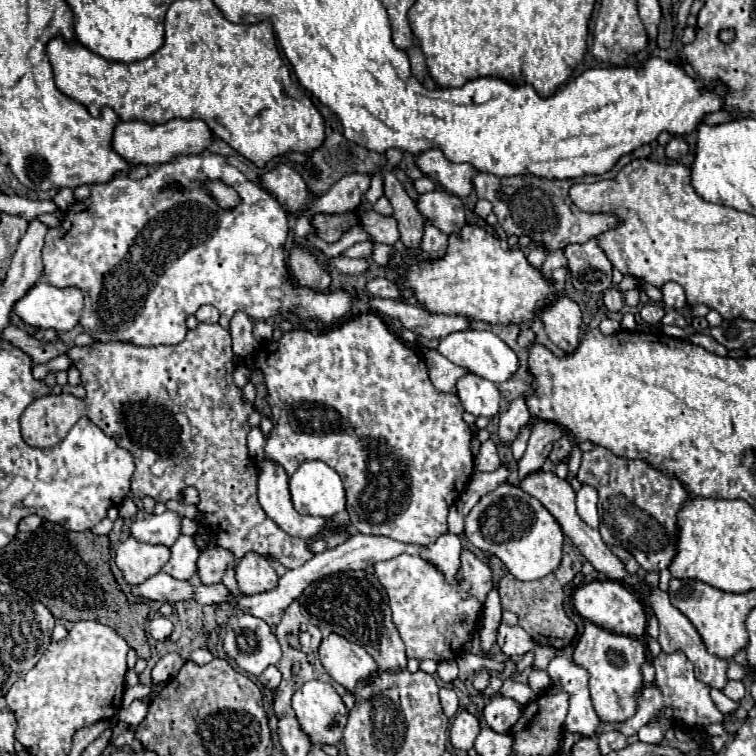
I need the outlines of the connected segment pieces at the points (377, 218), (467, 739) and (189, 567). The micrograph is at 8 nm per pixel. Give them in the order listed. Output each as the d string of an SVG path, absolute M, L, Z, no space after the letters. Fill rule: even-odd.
M364 211L360 217L364 229L380 243L396 243L400 239L398 223L394 217L384 217L376 211Z
M460 709L456 713L456 717L452 719L452 727L450 727L450 741L456 749L472 749L474 741L478 737L480 731L480 723L476 719L476 715L472 715L468 709Z
M180 535L178 541L170 549L172 549L172 557L164 565L162 571L180 579L180 581L188 581L196 573L196 561L200 555L200 549L196 547L194 537L192 535Z

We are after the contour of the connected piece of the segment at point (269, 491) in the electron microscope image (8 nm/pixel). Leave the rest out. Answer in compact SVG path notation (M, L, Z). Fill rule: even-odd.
M262 461L260 463L260 479L258 479L258 499L260 499L260 505L262 509L266 511L266 515L280 527L284 529L286 533L294 535L294 537L300 537L300 539L312 539L312 537L318 537L322 535L322 531L330 531L330 533L340 533L340 531L346 531L348 529L348 523L344 521L340 527L330 527L330 523L334 519L318 519L318 517L310 517L310 515L300 515L298 511L294 511L294 505L290 501L290 491L288 491L288 475L286 471L276 465L274 461Z

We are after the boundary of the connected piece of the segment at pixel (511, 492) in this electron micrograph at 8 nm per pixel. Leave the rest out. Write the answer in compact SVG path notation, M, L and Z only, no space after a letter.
M502 483L484 495L466 517L466 537L482 551L496 555L508 571L520 581L532 581L548 575L560 565L564 531L550 511L518 485Z

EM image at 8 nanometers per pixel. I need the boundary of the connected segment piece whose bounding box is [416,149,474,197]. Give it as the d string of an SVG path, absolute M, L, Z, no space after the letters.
M430 149L416 157L416 165L426 177L442 183L452 195L470 195L474 177L474 167L470 163L452 163L442 155L440 149Z

